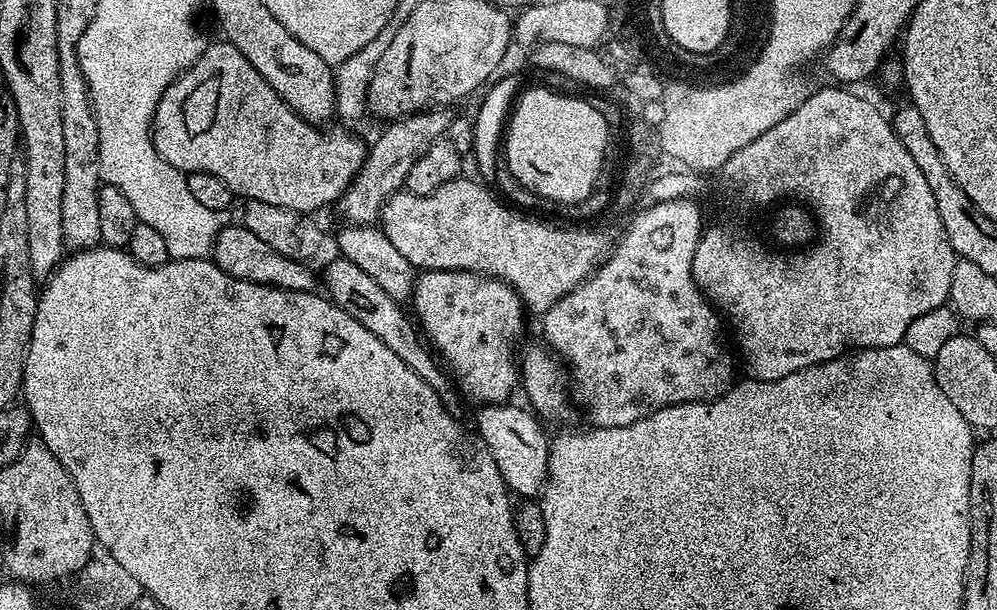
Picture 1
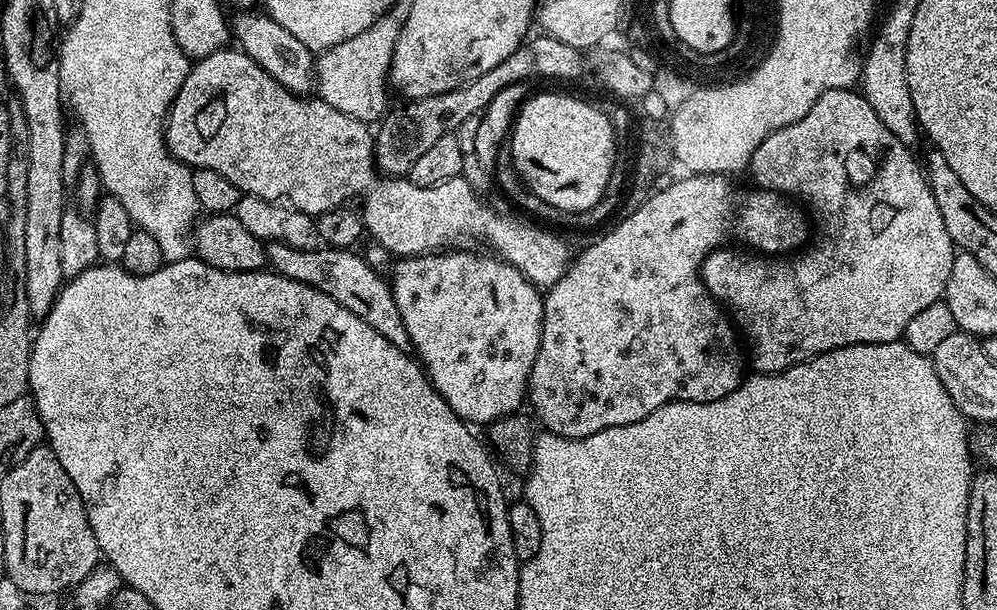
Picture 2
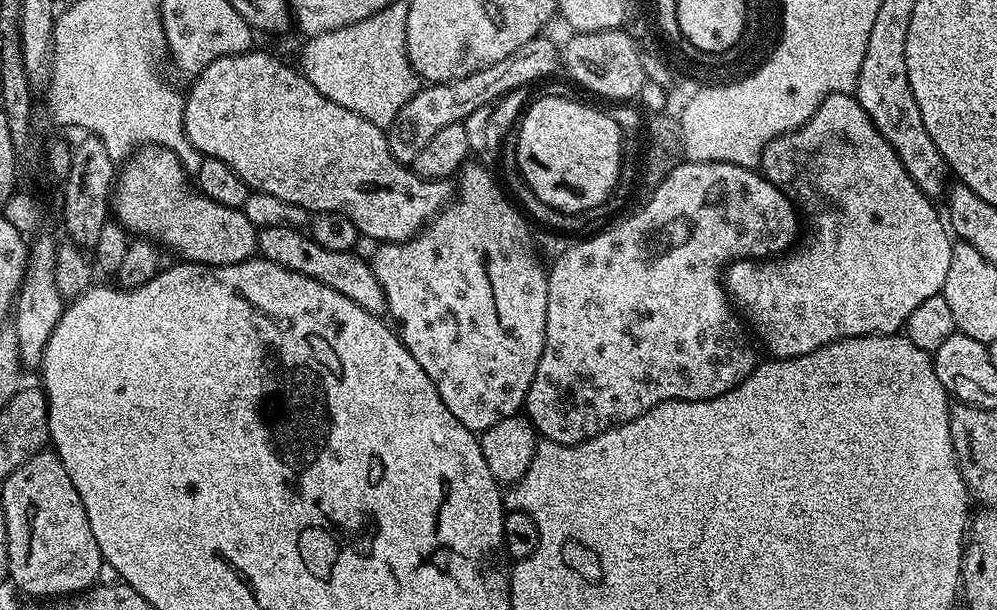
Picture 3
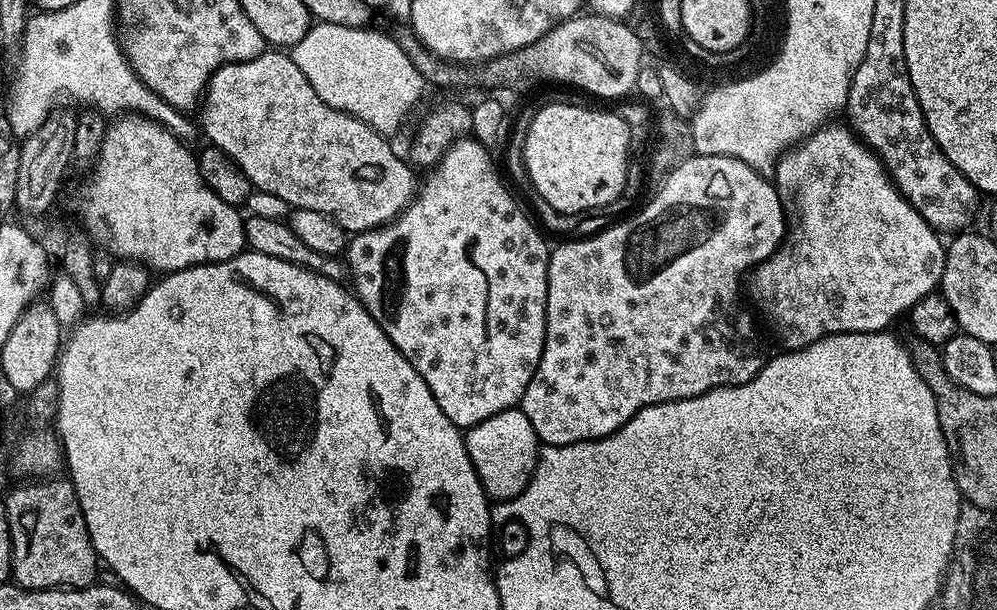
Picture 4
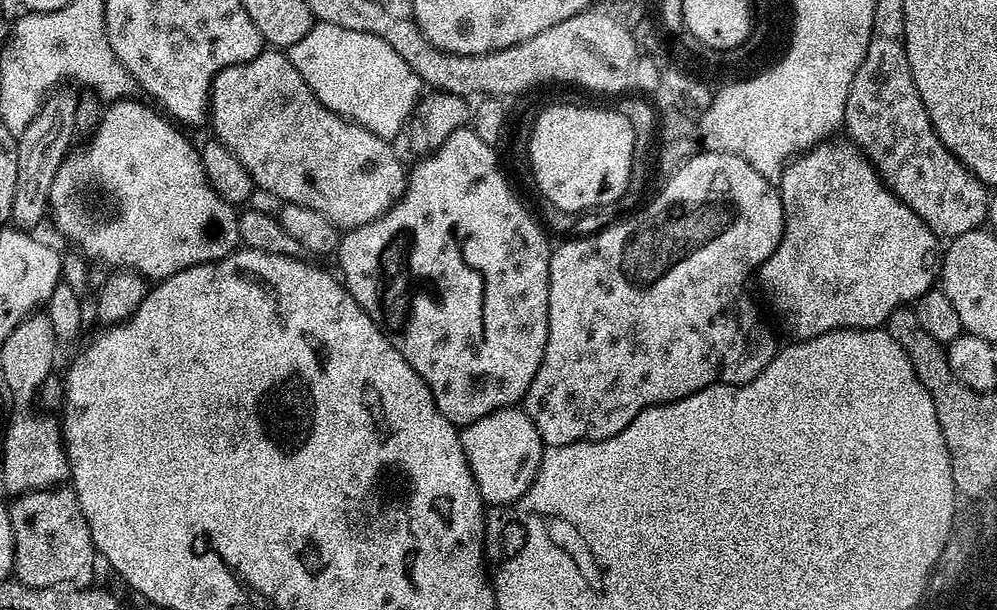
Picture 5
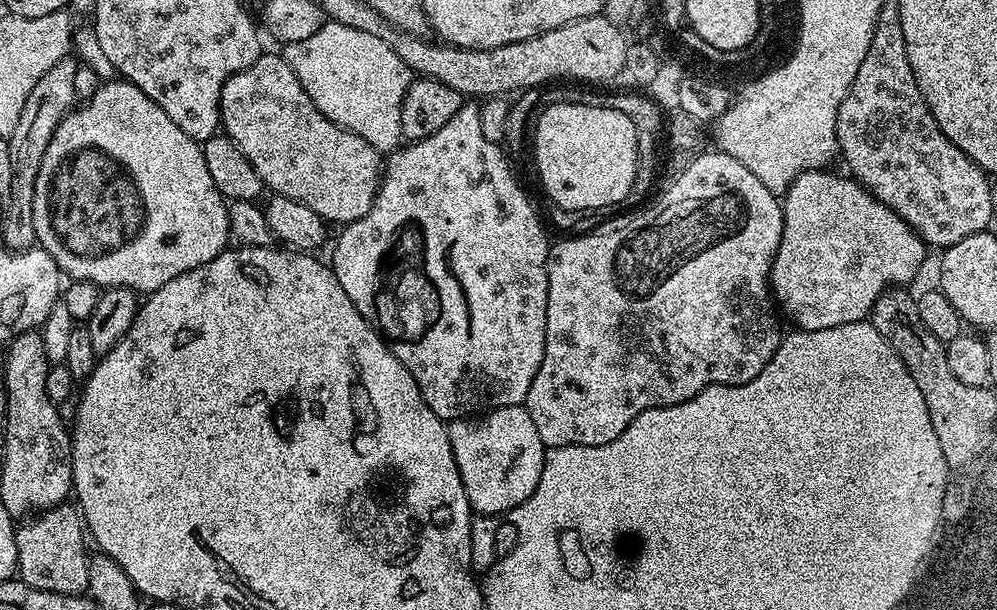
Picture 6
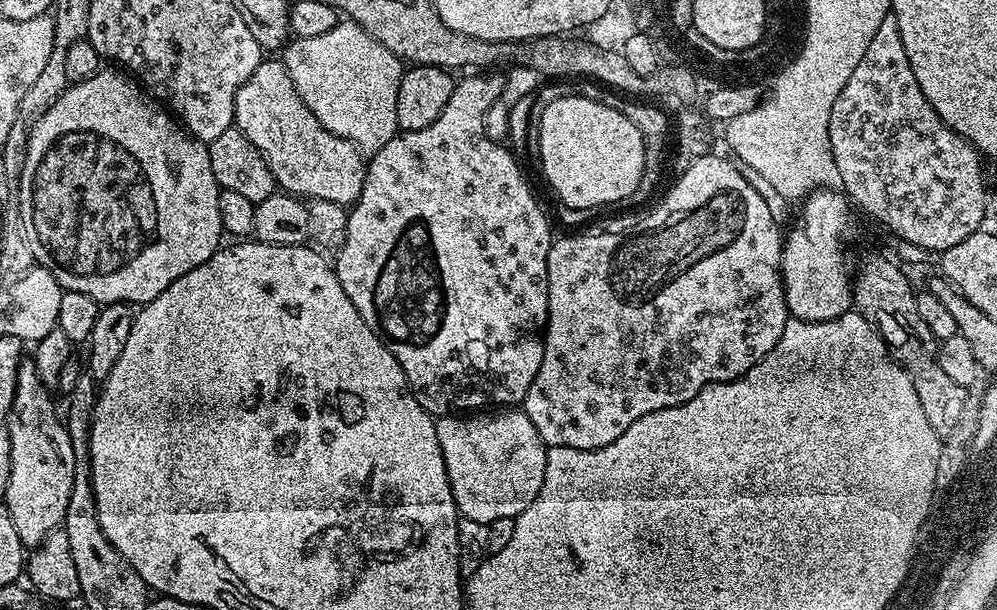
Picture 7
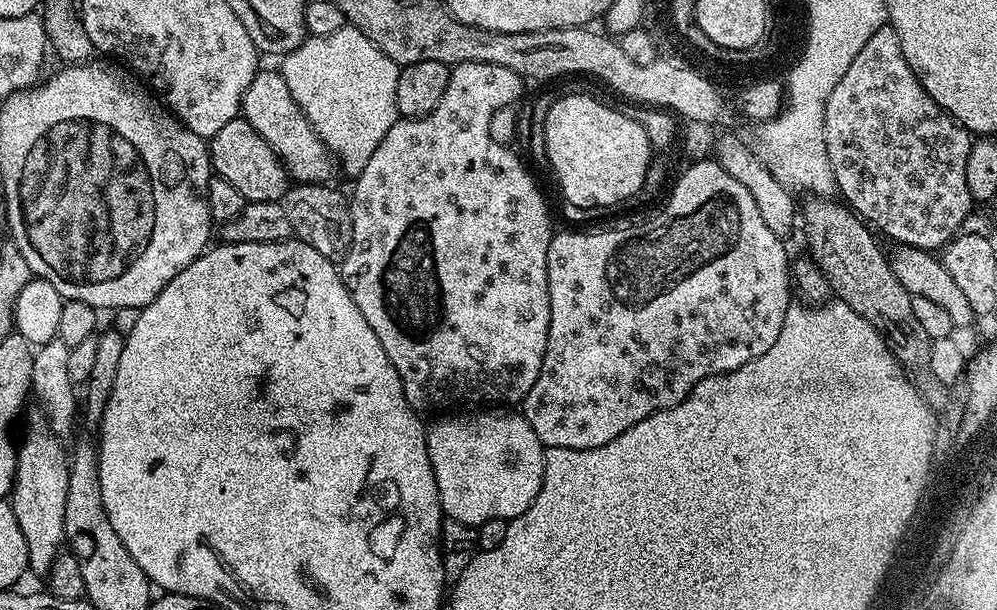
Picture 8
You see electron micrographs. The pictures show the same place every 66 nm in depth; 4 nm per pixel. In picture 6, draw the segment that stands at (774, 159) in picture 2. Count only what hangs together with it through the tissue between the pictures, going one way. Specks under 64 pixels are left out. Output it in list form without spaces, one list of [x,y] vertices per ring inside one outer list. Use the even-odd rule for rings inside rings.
[[[817,170],[798,174],[798,178],[794,178],[794,182],[782,196],[784,229],[782,230],[782,238],[778,242],[776,256],[772,259],[770,291],[775,303],[778,305],[779,311],[781,313],[784,311],[785,314],[796,323],[793,325],[795,325],[797,329],[805,332],[830,330],[834,326],[846,326],[850,322],[868,320],[872,315],[874,302],[878,302],[881,294],[897,286],[908,286],[908,283],[919,274],[920,267],[924,264],[924,251],[926,251],[924,239],[922,239],[905,220],[898,218],[898,214],[894,214],[894,210],[890,210],[885,204],[878,202],[878,198],[871,196],[870,193],[861,186],[859,180],[848,174],[839,176],[838,173],[832,171],[833,170]]]

